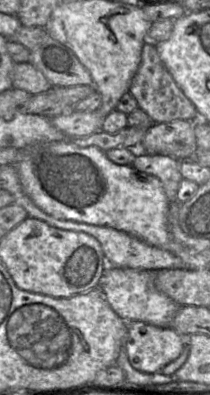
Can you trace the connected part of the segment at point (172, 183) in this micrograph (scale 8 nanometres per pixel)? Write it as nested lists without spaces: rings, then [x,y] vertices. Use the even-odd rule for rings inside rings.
[[[138,151],[132,166],[136,170],[155,176],[161,180],[170,202],[176,202],[177,192],[183,177],[180,172],[181,161],[162,155],[147,155]]]

